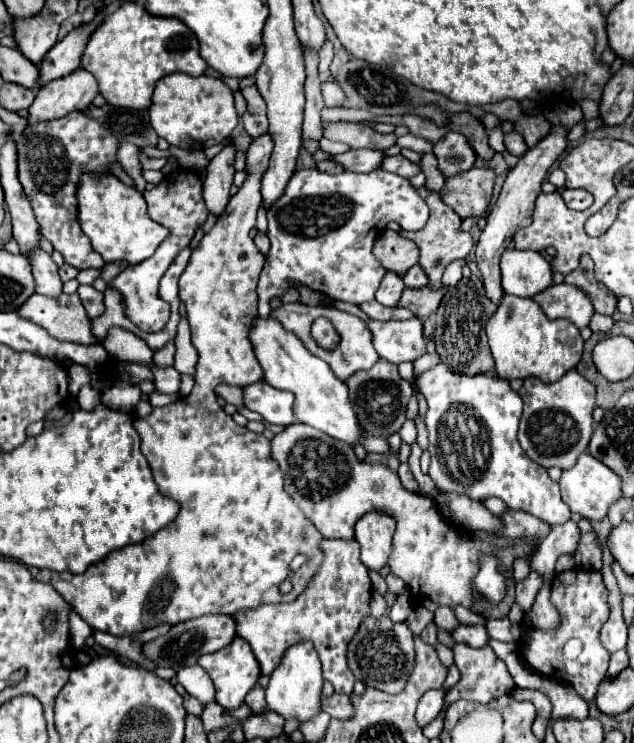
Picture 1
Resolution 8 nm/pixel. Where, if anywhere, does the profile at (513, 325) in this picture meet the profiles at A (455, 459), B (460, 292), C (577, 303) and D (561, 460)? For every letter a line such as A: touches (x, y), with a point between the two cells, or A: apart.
A: touches (500, 377)
B: touches (487, 339)
C: touches (555, 319)
D: touches (548, 382)

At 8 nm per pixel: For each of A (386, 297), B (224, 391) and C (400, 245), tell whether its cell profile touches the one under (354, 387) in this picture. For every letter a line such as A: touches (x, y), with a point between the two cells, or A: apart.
A: apart
B: apart
C: apart

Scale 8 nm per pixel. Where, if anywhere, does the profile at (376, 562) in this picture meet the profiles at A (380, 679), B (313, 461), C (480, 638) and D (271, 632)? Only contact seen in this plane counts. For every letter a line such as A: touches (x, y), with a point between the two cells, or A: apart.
A: apart
B: touches (393, 533)
C: apart
D: touches (359, 554)

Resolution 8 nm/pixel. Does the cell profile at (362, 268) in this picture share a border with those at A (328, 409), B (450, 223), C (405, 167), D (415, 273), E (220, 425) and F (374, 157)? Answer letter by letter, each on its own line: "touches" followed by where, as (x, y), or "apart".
A: touches (263, 317)
B: touches (427, 217)
C: touches (394, 173)
D: apart
E: touches (257, 285)
F: touches (361, 172)

